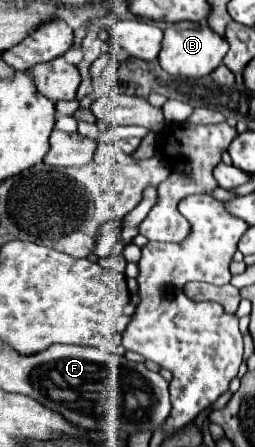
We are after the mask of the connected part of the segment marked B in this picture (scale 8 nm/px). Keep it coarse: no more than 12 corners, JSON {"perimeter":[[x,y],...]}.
{"perimeter":[[207,23],[167,25],[159,63],[171,75],[205,77],[227,41]]}

